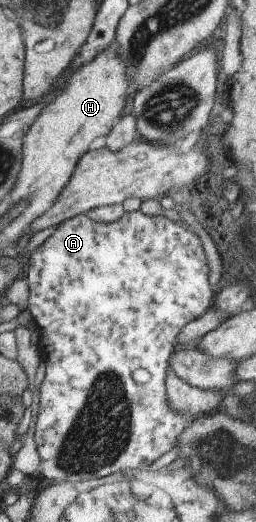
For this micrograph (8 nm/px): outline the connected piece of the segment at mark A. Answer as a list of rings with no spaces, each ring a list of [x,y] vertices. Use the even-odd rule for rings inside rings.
[[[139,210],[124,213],[114,223],[94,223],[86,215],[79,214],[60,223],[42,245],[32,251],[27,258],[25,281],[28,285],[28,297],[25,309],[30,311],[35,328],[40,333],[38,350],[46,367],[38,391],[38,410],[33,433],[34,445],[40,459],[38,472],[48,481],[77,483],[106,477],[114,471],[148,468],[160,455],[175,445],[178,435],[190,422],[186,415],[176,413],[168,407],[165,377],[169,359],[176,349],[176,335],[184,325],[188,325],[211,307],[215,294],[208,285],[208,267],[200,239],[192,231],[184,229],[182,225],[166,217],[148,217],[142,215]]]

